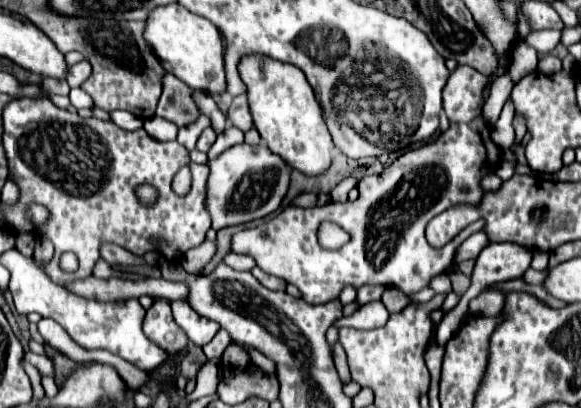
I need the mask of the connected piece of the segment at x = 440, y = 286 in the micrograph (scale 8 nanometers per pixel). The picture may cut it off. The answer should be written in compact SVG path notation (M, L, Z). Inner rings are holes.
M440 274L440 276L434 276L432 278L432 284L428 284L428 288L432 288L434 292L450 292L452 286L450 286L450 280L446 274Z

